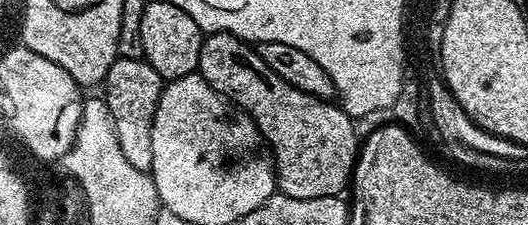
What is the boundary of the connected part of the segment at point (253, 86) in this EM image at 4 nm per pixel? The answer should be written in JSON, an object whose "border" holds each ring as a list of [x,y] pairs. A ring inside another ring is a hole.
{"border":[[[215,32],[202,39],[197,72],[222,98],[229,102],[234,100],[245,111],[242,113],[257,127],[260,139],[269,143],[269,148],[273,151],[272,159],[275,161],[280,195],[291,198],[341,196],[344,188],[346,191],[350,187],[359,155],[359,136],[357,140],[357,132],[353,129],[354,117],[348,116],[344,108],[328,99],[313,97],[288,85],[263,62],[254,45],[229,32]]]}

